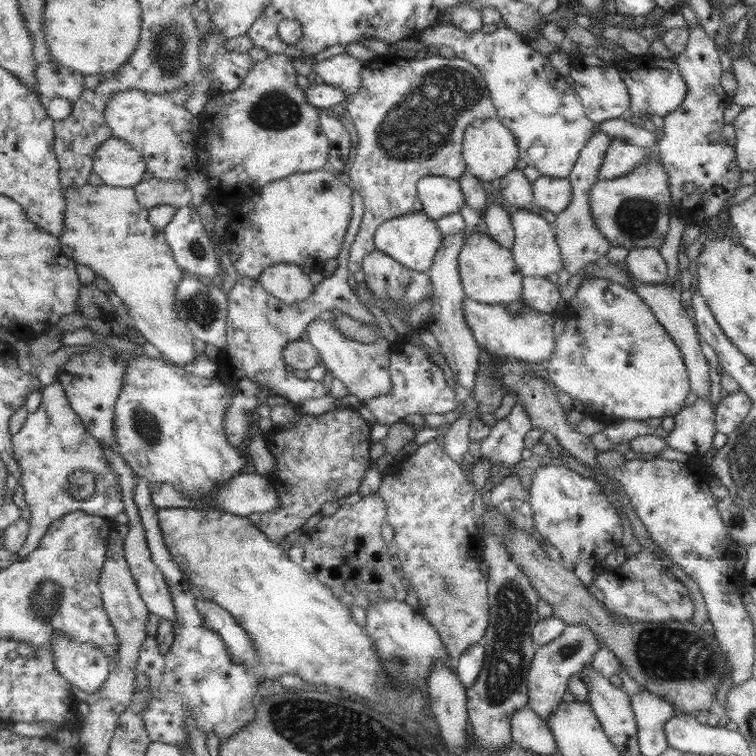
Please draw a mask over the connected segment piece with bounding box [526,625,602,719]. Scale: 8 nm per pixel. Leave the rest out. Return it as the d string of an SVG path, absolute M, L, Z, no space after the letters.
M567 625L562 636L555 638L549 644L536 648L534 658L528 667L528 704L538 716L546 719L556 712L556 708L562 704L562 696L567 691L569 678L581 672L584 667L592 664L594 653L602 646L596 636L590 632L588 626Z

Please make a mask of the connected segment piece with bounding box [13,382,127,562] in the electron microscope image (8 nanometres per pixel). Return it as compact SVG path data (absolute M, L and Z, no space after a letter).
M59 382L46 386L43 391L43 404L38 412L30 413L26 427L22 433L13 436L15 454L21 463L22 480L26 490L26 501L32 512L31 534L26 546L19 552L20 560L28 560L42 544L42 540L49 533L50 527L67 514L85 511L94 515L109 517L116 521L120 514L126 513L125 491L122 488L120 476L114 470L103 444L94 437L86 427L84 419L70 403L65 386Z

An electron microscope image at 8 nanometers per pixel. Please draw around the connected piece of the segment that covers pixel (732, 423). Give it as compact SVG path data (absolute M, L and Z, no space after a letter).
M741 389L733 394L723 393L722 400L715 411L715 428L717 432L731 434L752 410L750 396Z

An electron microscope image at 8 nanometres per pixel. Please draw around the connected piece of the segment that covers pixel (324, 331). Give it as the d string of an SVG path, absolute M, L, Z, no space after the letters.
M329 316L321 317L310 324L306 338L312 341L322 353L323 362L333 374L346 384L351 395L358 396L366 404L370 398L393 394L395 385L391 373L392 343L386 339L368 344L346 336L335 326Z

